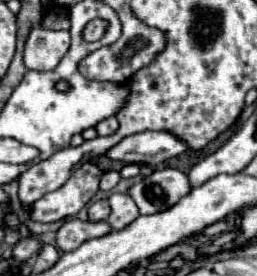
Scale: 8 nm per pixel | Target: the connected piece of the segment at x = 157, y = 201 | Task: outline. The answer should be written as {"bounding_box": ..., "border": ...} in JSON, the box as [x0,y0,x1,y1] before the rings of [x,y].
{"bounding_box":[130,169,190,215],"border":[[[162,169],[148,175],[144,181],[130,189],[130,197],[136,201],[142,215],[154,215],[166,211],[178,203],[178,199],[190,193],[188,177],[178,169]]]}

